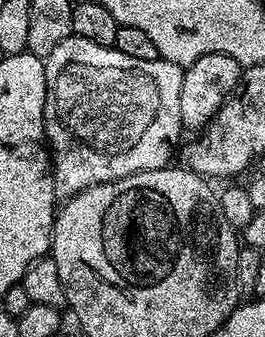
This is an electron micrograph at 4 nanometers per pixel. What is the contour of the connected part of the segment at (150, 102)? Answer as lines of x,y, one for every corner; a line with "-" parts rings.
71,35
44,59
45,61
45,139
51,153
53,165
53,188
58,197
68,198
87,190
96,184
106,184
119,178
127,178
136,172
146,172
149,168
164,168
173,156
173,147
180,145
183,125
179,114
179,90
183,86
183,68
180,64
172,64
166,60
142,62
140,58
130,58
115,47
104,48
95,42
87,42
87,38

